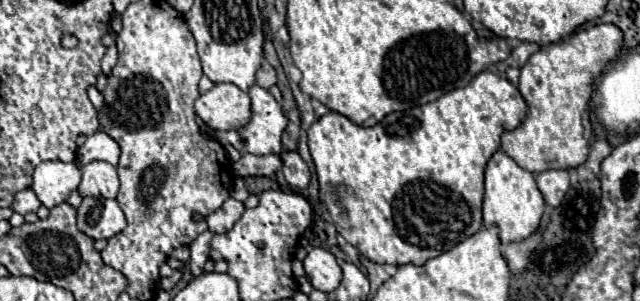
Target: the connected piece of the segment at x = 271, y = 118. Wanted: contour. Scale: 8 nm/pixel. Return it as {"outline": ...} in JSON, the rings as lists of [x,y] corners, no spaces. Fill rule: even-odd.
{"outline":[[[254,84],[250,90],[248,90],[248,96],[252,100],[252,120],[248,122],[246,128],[242,130],[232,130],[232,132],[216,132],[216,140],[226,146],[226,144],[232,144],[240,154],[278,154],[282,144],[280,144],[280,138],[282,138],[282,132],[286,130],[288,126],[288,120],[282,112],[282,106],[280,102],[276,102],[276,98],[266,90],[266,88],[260,88],[258,84]]]}

